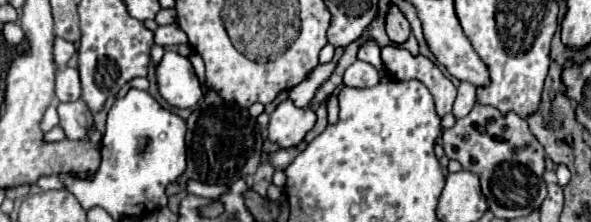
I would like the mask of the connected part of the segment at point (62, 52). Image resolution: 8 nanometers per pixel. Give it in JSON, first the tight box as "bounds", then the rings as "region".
{"bounds":[54,38,76,68],"region":[[[56,38],[54,40],[54,62],[56,62],[56,68],[64,68],[68,64],[68,60],[74,56],[76,48],[72,42],[64,40],[64,38]]]}

